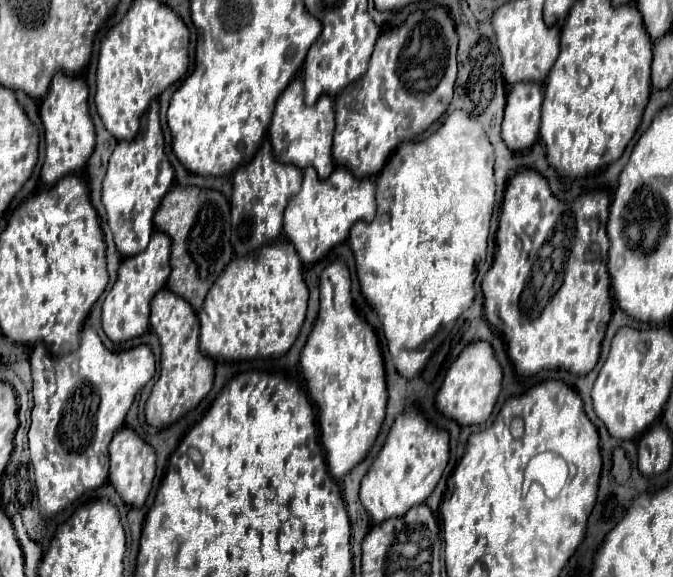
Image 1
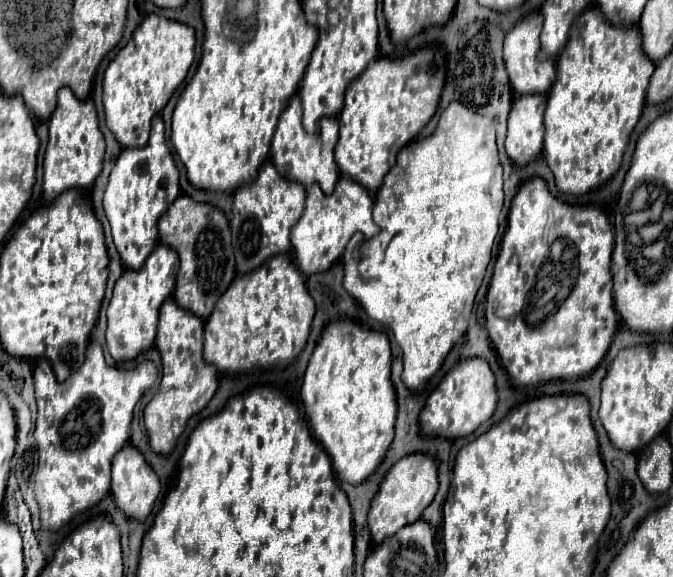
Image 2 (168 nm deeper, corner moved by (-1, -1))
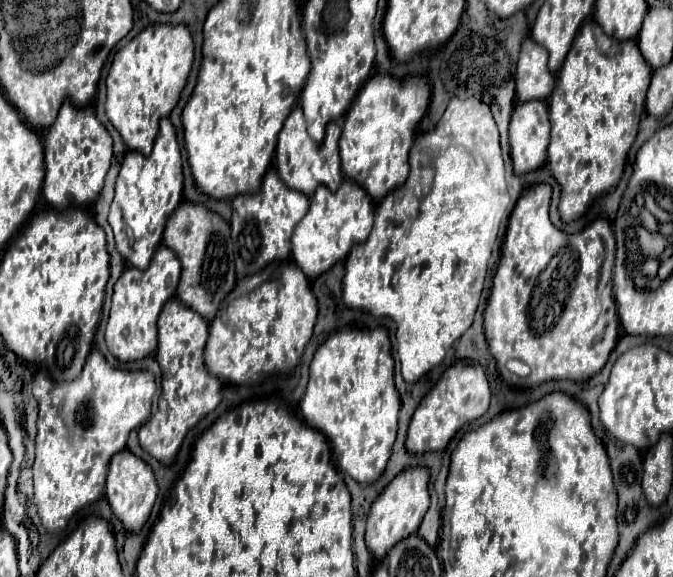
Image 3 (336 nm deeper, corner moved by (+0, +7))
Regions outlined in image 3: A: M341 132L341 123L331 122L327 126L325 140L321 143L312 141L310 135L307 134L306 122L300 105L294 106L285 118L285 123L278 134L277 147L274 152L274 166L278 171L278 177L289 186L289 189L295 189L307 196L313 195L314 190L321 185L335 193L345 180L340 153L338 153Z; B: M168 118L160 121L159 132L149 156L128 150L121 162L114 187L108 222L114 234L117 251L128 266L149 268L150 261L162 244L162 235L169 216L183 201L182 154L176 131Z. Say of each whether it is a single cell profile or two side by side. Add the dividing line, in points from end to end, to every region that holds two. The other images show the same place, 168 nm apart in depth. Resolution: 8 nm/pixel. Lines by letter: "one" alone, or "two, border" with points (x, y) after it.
A: one
B: one

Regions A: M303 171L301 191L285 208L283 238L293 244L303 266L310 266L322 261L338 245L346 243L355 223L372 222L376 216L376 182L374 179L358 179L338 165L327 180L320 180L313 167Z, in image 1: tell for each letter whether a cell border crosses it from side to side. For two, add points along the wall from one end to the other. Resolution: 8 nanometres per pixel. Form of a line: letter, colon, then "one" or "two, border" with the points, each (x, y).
A: one

